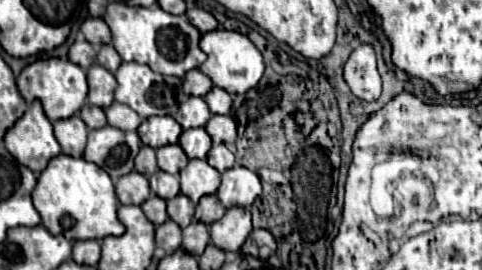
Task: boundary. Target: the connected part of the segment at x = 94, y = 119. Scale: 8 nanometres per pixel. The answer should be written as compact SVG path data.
M83 105L83 109L79 111L81 119L85 121L87 129L99 129L103 125L107 125L107 119L105 119L105 113L101 107L95 107L95 105Z

